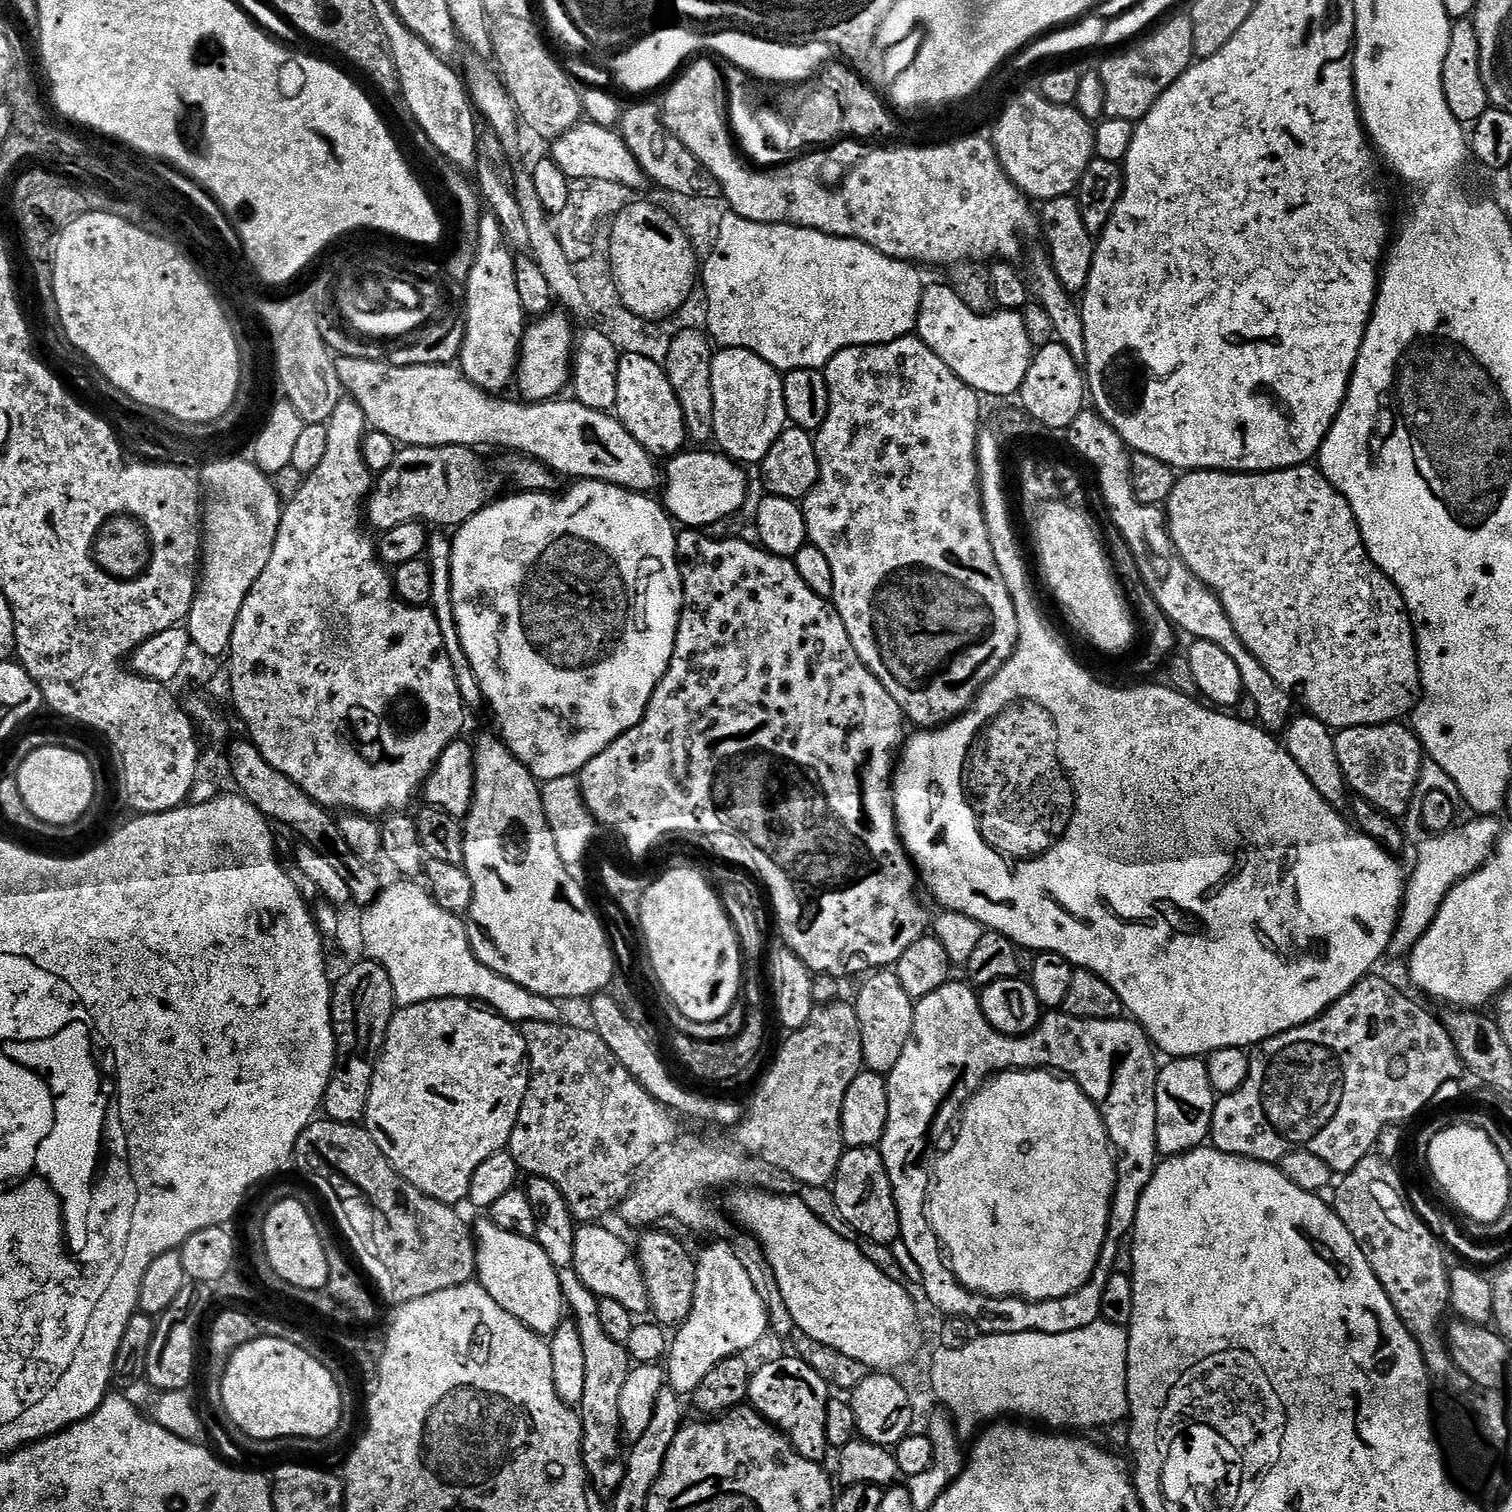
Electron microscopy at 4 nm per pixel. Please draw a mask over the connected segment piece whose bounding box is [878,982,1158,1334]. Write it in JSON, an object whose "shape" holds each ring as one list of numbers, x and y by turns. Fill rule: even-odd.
{"shape":[[949,982,944,984,938,990,934,990,934,994,926,994,926,998,915,1001,912,1010,912,1033,906,1042,906,1046,902,1050,902,1058,898,1058,898,1062,892,1067,891,1072,887,1073,888,1081,888,1121,886,1122,886,1130,884,1136,880,1139,878,1145,882,1154,882,1162,888,1171,890,1178,890,1186,894,1194,894,1202,898,1210,898,1222,900,1223,899,1243,904,1244,904,1248,908,1251,910,1259,916,1263,916,1268,920,1271,920,1280,922,1283,922,1291,926,1293,930,1302,944,1312,945,1317,952,1318,957,1316,960,1320,969,1320,972,1324,980,1327,979,1331,984,1334,1022,1334,1023,1332,1037,1332,1038,1334,1070,1334,1070,1330,1082,1330,1086,1326,1090,1326,1094,1321,1101,1319,1101,1310,1103,1295,1105,1293,1107,1280,1114,1273,1114,1258,1118,1254,1118,1246,1131,1233,1133,1226,1136,1224,1136,1215,1138,1214,1138,1202,1142,1202,1142,1194,1146,1190,1146,1186,1150,1186,1150,1178,1156,1173,1156,1165,1158,1163,1158,1153,1156,1151,1156,1074,1158,1071,1158,1063,1156,1064,1157,1053,1154,1051,1154,1045,1147,1032,1131,1018,1121,1018,1118,1020,1083,1020,1082,1018,1074,1018,1069,1016,1063,1010,1048,1010,1040,1017,1040,1023,1032,1032,1027,1032,1025,1036,1007,1036,1001,1032,996,1032,994,1026,990,1026,990,1022,986,1022,986,1018,980,1009,980,997,967,983,955,984],[1013,1068,1046,1068,1055,1070,1063,1075,1072,1077,1077,1086,1085,1092,1085,1094,1096,1103,1096,1108,1100,1111,1102,1122,1108,1131,1108,1140,1111,1142,1116,1155,1116,1189,1112,1195,1112,1209,1110,1210,1110,1218,1108,1219,1108,1237,1104,1243,1102,1254,1098,1258,1098,1266,1094,1270,1094,1274,1086,1282,1086,1286,1082,1286,1074,1294,1070,1294,1066,1298,1058,1298,1057,1300,1021,1300,1019,1298,997,1298,994,1296,984,1296,981,1292,971,1292,969,1288,963,1288,959,1278,952,1273,951,1267,946,1259,946,1253,940,1247,940,1240,934,1234,934,1230,928,1221,928,1213,926,1205,928,1203,928,1185,930,1183,929,1165,924,1165,928,1160,928,1147,931,1146,932,1140,940,1140,944,1136,944,1131,948,1127,953,1127,954,1121,961,1115,962,1109,967,1104,969,1098,975,1094,978,1089,988,1081,989,1076,996,1075,997,1072,1010,1072]]}

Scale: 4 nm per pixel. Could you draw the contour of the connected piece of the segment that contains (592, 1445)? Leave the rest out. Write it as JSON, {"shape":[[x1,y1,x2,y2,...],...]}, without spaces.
{"shape":[[605,1336,598,1338,596,1346,585,1344,582,1348,586,1354,586,1390,578,1405,578,1415,583,1421,581,1454,591,1487,612,1494,620,1487,624,1477,626,1448,620,1445,622,1429,618,1416,618,1394,622,1394,622,1385,626,1383,630,1371,630,1357,625,1345]]}

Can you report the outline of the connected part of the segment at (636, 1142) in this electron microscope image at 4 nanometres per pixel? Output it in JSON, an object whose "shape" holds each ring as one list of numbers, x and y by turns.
{"shape":[[526,1022,522,1025,522,1035,528,1047,530,1079,528,1093,522,1102,518,1122,510,1134,510,1142,506,1150,514,1158,514,1162,519,1166,521,1173,527,1174,529,1177,546,1178,546,1182,554,1182,554,1186,558,1186,562,1198,566,1198,568,1208,572,1212,573,1221,579,1222,581,1225,595,1225,597,1222,604,1220,602,1219,603,1216,608,1216,612,1211,616,1212,621,1207,632,1189,633,1176,636,1171,647,1165,661,1149,673,1143,674,1137,677,1135,676,1128,672,1125,673,1113,656,1101,631,1076,630,1071,626,1070,626,1067,618,1062,618,1058,612,1056,610,1050,607,1049,606,1043,602,1042,602,1038,599,1037,596,1031,572,1028,567,1023,561,1022,555,1024,550,1022]]}

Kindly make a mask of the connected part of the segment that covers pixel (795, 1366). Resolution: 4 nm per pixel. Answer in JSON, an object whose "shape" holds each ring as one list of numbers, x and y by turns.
{"shape":[[799,1355,780,1356,777,1360,768,1360,761,1368,757,1367,752,1374,748,1387,747,1403,755,1408,769,1424,780,1429,793,1444,803,1445,803,1440,812,1440,824,1431,824,1419,830,1399,830,1387,818,1373]]}

